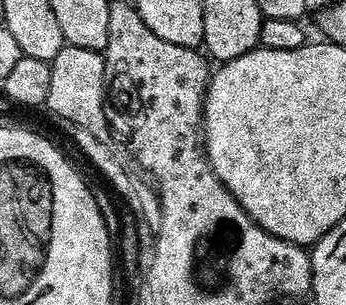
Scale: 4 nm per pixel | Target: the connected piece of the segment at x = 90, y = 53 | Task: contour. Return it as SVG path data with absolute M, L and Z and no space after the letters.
M66 44L60 50L60 54L56 54L56 58L50 61L50 69L52 70L52 82L48 86L45 107L51 108L60 119L67 120L70 126L80 130L88 130L88 134L92 134L92 138L96 138L102 144L109 145L111 141L110 124L106 121L108 105L106 103L107 68L105 55L96 50L84 50L80 46Z

